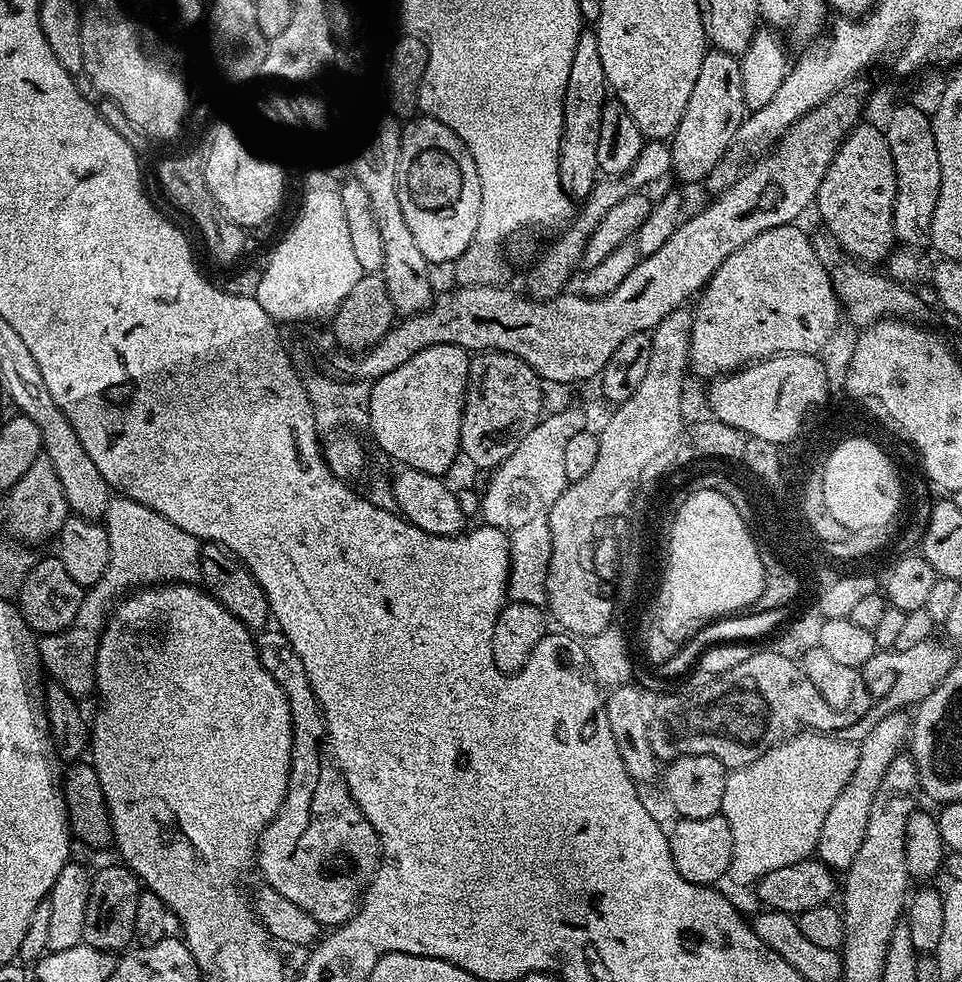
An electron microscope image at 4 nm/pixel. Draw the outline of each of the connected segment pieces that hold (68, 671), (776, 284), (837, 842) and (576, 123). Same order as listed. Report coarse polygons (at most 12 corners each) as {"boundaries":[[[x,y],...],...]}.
{"boundaries":[[[116,494],[109,564],[65,632],[38,640],[43,671],[95,693],[117,597],[200,580],[202,541]],[[774,226],[695,301],[691,375],[819,353],[842,320],[812,236]],[[901,710],[858,742],[858,766],[822,822],[815,855],[846,870],[866,839],[874,794],[905,751]],[[595,31],[570,62],[560,185],[588,196],[601,175],[598,136],[610,100]]]}

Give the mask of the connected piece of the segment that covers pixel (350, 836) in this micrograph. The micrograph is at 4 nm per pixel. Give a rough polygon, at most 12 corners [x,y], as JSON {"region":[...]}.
{"region":[[286,634],[258,658],[292,715],[286,798],[260,836],[263,883],[320,925],[356,913],[380,839],[326,743]]}

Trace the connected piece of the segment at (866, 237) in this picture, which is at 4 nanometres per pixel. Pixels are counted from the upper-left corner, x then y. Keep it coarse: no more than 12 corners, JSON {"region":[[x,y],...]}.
{"region":[[861,122],[815,211],[841,252],[876,266],[897,247],[894,158]]}

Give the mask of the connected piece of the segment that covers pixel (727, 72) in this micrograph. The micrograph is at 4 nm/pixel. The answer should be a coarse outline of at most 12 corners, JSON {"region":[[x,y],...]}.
{"region":[[705,51],[670,138],[671,175],[707,181],[745,115],[740,60]]}

